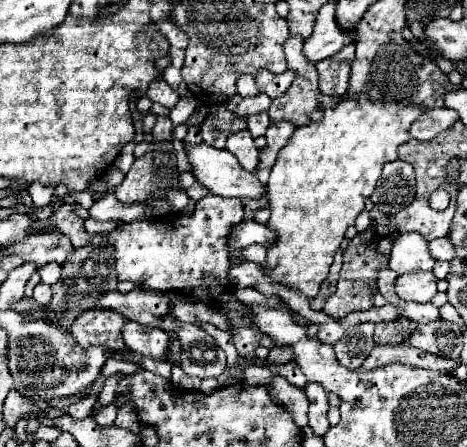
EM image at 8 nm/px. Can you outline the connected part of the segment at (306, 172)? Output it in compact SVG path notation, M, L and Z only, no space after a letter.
M361 95L357 99L345 97L337 107L327 109L321 121L297 127L293 131L287 145L279 151L267 183L267 199L271 209L269 227L279 233L277 243L267 249L265 273L273 281L285 283L307 297L315 297L319 293L319 287L329 275L329 267L345 237L345 231L355 225L357 215L365 209L365 197L361 193L369 193L369 197L373 195L383 165L387 161L399 159L397 147L411 139L409 127L421 113L421 107L397 101L369 101L367 95Z

